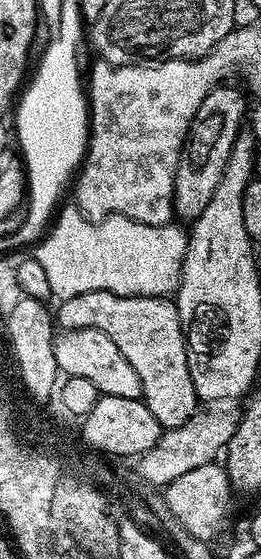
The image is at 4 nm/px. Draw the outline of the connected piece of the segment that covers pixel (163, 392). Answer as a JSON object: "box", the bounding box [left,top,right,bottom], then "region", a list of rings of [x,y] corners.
{"box":[55,292,199,430],"region":[[[83,292],[79,296],[71,296],[60,303],[55,310],[55,322],[61,330],[78,330],[79,328],[99,328],[111,336],[111,341],[123,356],[131,363],[131,368],[139,372],[141,398],[146,408],[159,420],[165,430],[179,428],[199,409],[199,399],[195,392],[195,384],[191,384],[191,372],[187,368],[187,348],[183,328],[179,320],[176,301],[168,297],[152,298],[151,296],[115,296],[115,292]]]}

